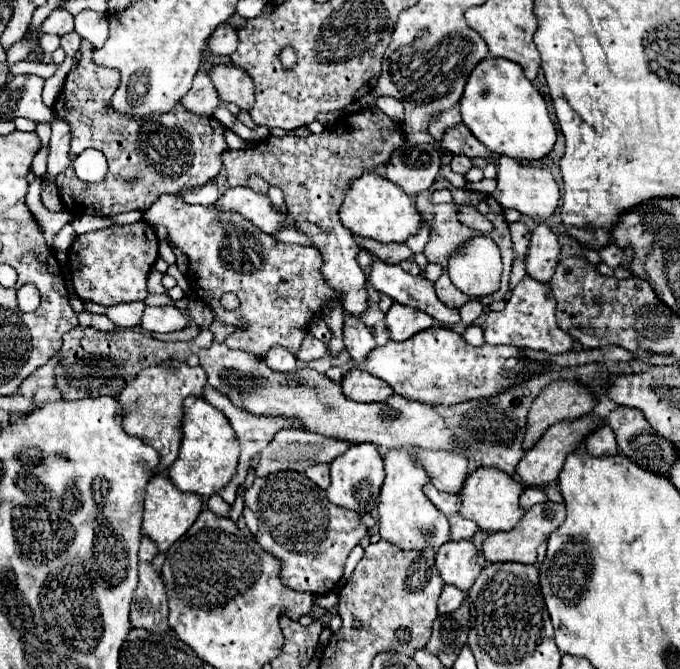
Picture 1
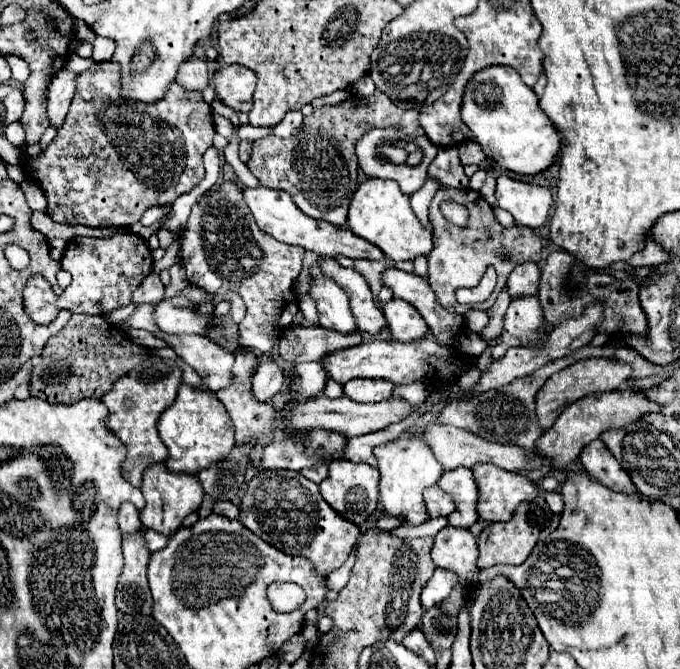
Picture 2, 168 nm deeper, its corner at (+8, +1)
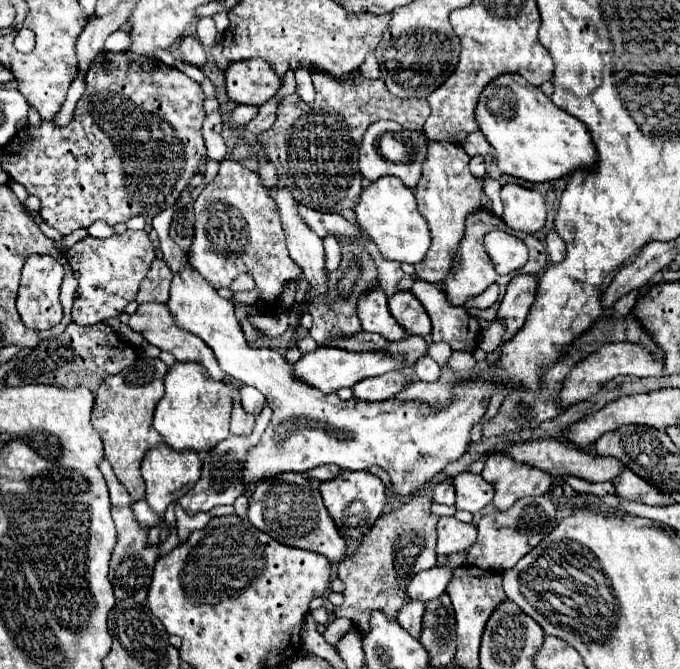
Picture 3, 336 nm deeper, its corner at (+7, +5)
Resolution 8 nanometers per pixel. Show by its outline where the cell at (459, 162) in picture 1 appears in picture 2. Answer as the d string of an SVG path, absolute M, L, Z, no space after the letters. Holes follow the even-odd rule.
M465 141L463 145L459 145L459 159L463 165L473 165L481 163L485 159L485 153L481 151L477 141Z

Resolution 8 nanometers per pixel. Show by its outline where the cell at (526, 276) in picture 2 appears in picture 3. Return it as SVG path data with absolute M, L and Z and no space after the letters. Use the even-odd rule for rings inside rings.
M514 275L510 285L506 287L504 299L500 301L498 309L498 317L502 319L502 323L506 323L506 337L502 337L504 341L512 339L514 333L522 329L534 301L536 285L538 283L534 275Z

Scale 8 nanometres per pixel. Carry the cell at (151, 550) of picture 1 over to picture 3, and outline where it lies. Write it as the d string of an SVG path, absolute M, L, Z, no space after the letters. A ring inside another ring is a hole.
M102 459L98 465L100 465L100 471L102 471L102 475L104 475L106 483L108 483L108 491L110 491L110 501L112 501L112 505L114 505L114 507L130 505L130 503L132 503L132 501L130 501L130 495L128 495L128 491L122 487L122 483L116 479L110 463L108 463L106 459Z

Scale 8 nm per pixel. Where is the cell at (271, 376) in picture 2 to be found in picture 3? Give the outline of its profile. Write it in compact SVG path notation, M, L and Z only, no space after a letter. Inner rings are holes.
M242 387L242 391L240 391L240 403L242 403L242 407L244 407L244 411L246 413L250 413L250 415L258 415L260 411L262 411L262 407L264 407L264 395L258 391L258 389L254 389L254 387Z

